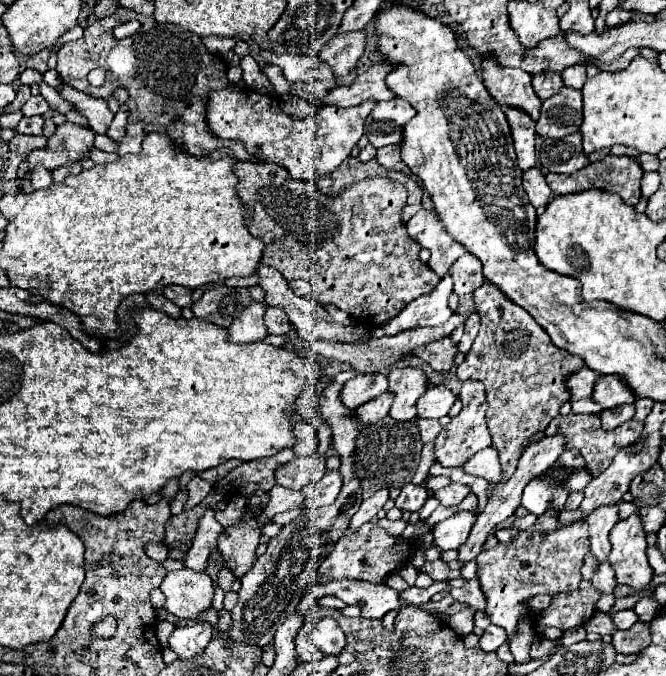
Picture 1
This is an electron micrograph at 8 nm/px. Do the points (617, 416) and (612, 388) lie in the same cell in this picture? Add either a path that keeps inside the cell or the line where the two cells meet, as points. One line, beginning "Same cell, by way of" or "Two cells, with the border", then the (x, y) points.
Two cells, with the border (603, 409), (610, 409), (621, 406), (622, 404), (634, 403)

